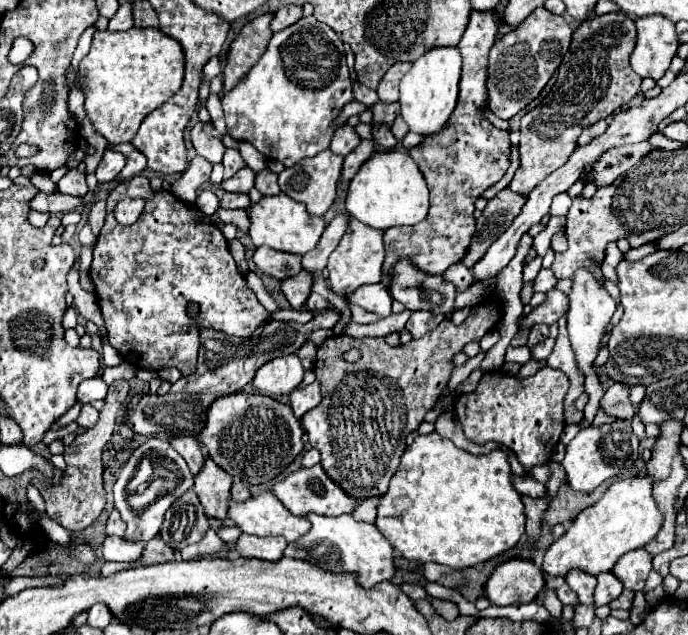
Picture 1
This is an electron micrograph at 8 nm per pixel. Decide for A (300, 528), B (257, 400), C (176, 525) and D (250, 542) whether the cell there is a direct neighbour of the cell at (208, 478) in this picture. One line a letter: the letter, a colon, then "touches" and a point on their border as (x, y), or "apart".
A: touches (227, 506)
B: touches (219, 465)
C: touches (200, 502)
D: apart

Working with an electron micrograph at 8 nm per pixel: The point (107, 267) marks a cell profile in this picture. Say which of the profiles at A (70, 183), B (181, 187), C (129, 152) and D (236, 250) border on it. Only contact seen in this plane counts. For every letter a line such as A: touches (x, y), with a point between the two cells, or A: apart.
A: apart
B: touches (177, 197)
C: touches (130, 178)
D: touches (234, 259)

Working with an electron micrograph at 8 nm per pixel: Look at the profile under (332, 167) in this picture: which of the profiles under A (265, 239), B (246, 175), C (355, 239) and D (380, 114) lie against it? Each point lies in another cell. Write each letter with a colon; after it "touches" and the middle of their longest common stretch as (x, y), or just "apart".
A: touches (302, 203)
B: apart
C: apart
D: apart

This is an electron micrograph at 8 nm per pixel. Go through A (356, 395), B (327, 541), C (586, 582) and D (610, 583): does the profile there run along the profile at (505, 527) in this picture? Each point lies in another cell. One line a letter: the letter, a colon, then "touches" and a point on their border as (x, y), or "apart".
A: touches (394, 472)
B: touches (385, 538)
C: apart
D: apart

